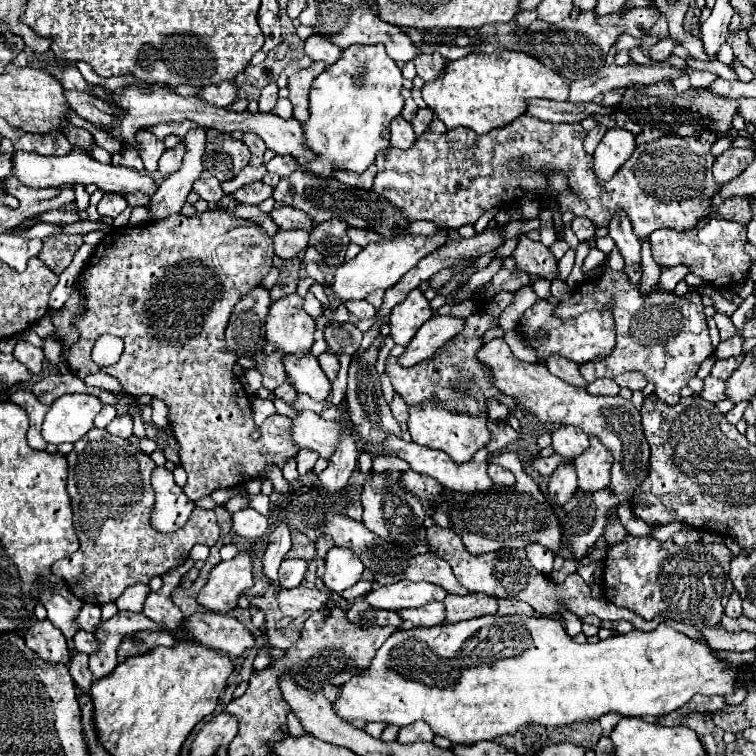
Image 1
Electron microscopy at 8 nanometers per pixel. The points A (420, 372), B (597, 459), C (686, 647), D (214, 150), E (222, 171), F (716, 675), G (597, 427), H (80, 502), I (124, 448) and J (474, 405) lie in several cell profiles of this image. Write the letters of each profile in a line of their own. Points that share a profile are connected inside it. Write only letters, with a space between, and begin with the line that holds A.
A J
B
C F
D E
G
H I

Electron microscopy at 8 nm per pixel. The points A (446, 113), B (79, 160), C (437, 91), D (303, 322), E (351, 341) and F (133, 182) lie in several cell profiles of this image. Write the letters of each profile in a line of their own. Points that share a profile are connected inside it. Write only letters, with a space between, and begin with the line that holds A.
A C
B F
D
E

